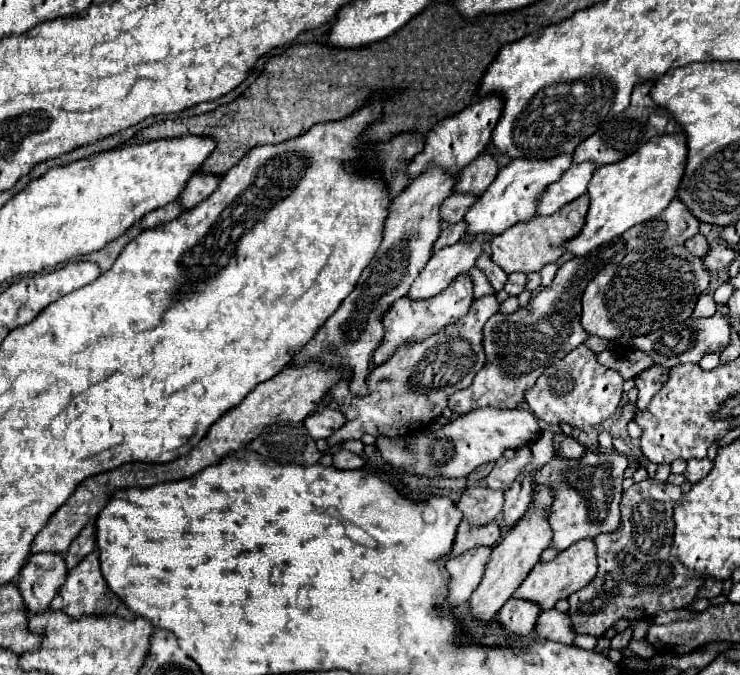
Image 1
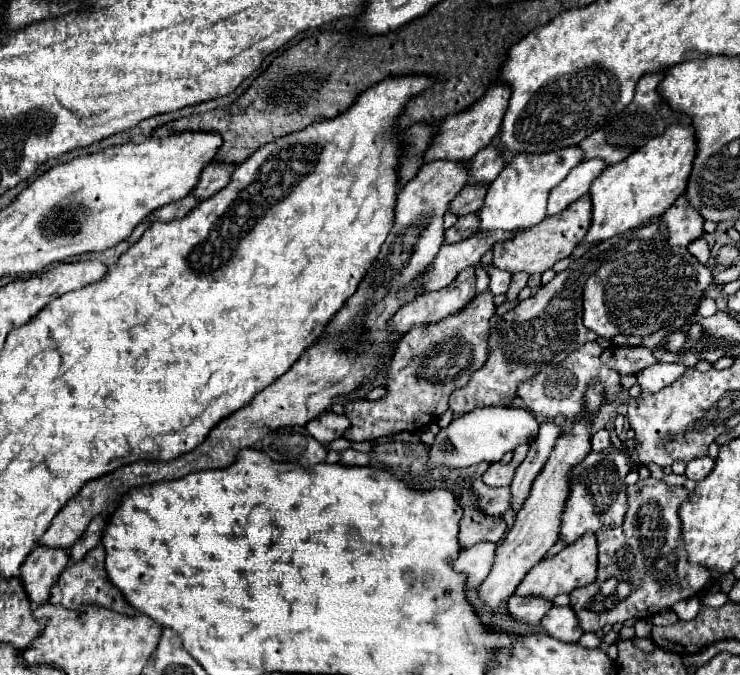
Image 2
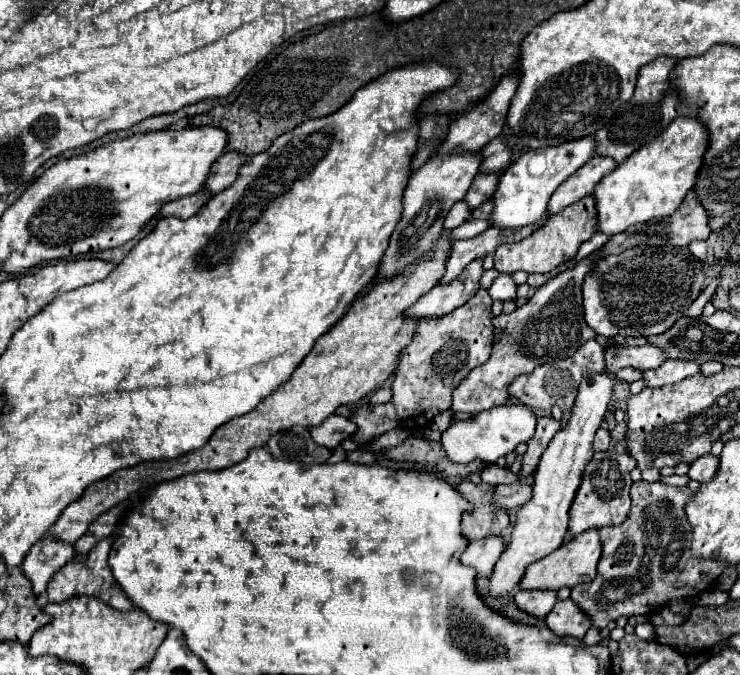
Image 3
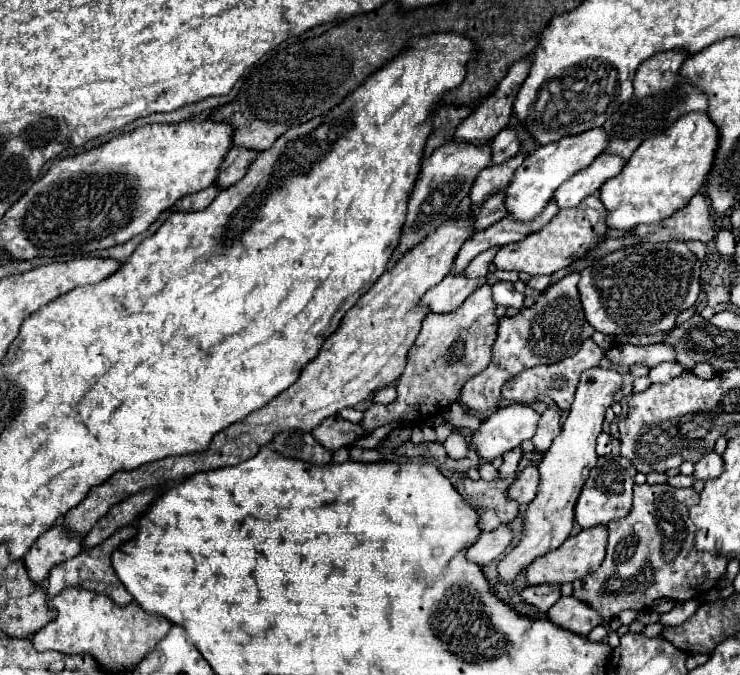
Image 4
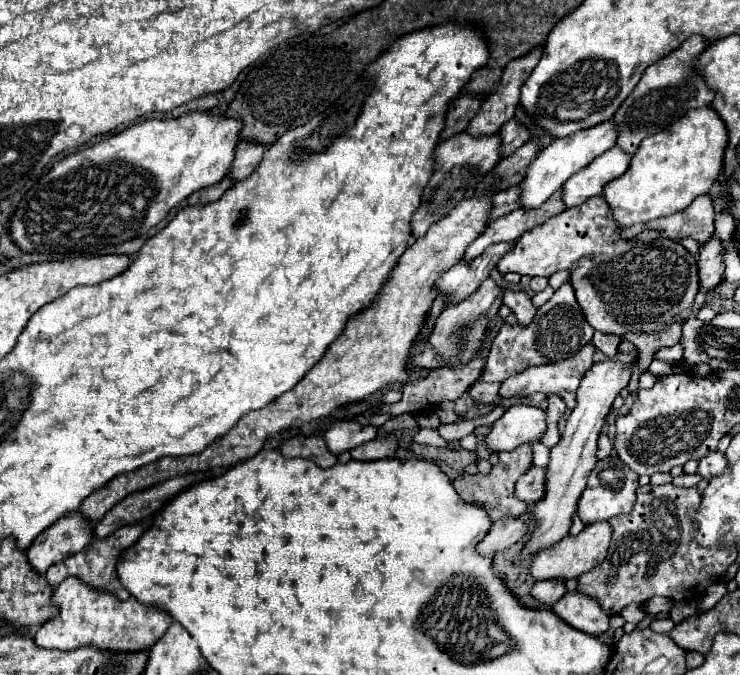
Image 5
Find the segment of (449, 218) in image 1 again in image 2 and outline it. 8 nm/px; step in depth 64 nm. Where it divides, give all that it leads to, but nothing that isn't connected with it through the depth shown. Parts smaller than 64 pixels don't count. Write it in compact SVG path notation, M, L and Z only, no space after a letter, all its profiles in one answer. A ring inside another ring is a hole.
M468 184L460 196L456 196L450 204L450 210L458 216L466 216L470 212L476 212L480 208L480 204L484 202L484 192L486 192L486 184Z

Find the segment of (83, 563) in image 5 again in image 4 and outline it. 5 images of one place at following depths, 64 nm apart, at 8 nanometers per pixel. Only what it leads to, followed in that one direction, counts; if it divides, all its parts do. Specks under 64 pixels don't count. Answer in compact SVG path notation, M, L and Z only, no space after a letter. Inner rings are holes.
M124 526L120 528L118 532L114 532L108 540L104 540L102 544L98 544L96 548L86 548L82 550L78 556L54 566L48 574L48 596L56 596L62 588L66 586L84 586L84 588L90 588L90 590L96 590L98 594L106 594L110 596L116 604L124 606L124 604L130 604L132 602L132 596L122 588L112 564L110 564L110 556L112 552L122 544L122 542L128 542L132 536L136 536L136 526Z

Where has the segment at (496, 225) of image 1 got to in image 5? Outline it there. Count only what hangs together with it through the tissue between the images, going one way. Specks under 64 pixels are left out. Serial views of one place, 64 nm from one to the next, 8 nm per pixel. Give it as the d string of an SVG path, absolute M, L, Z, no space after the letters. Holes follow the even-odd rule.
M606 120L604 124L598 124L596 128L588 128L584 132L576 132L572 136L566 136L564 140L554 140L528 166L528 172L526 172L524 180L520 182L522 208L538 208L540 204L544 204L574 172L588 166L596 156L600 156L602 152L606 152L614 144L616 144L616 124L612 120Z

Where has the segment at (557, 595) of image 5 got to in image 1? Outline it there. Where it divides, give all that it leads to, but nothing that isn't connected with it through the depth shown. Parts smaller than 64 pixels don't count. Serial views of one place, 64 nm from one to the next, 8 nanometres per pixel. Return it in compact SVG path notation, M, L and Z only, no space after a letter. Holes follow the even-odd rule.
M510 598L502 606L498 616L500 616L500 626L506 632L526 636L526 634L530 634L534 630L536 618L540 616L540 608L536 608L536 604L528 604L526 600Z

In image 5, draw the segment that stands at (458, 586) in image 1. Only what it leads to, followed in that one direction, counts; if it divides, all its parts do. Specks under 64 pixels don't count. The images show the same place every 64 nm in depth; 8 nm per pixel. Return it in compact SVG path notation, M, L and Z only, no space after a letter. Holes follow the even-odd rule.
M508 516L504 520L498 520L498 522L494 522L492 530L488 532L488 536L478 544L478 552L480 554L502 552L504 548L508 548L514 542L522 540L526 532L528 532L528 526L520 518Z

